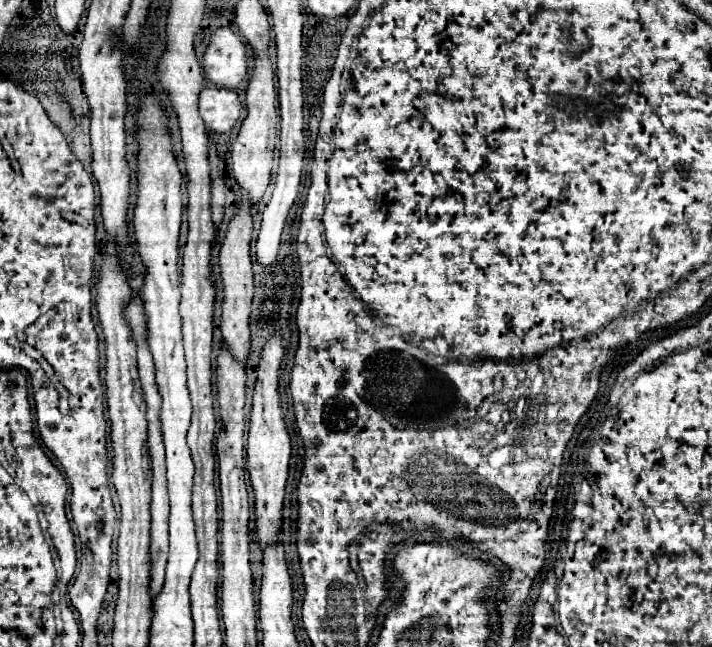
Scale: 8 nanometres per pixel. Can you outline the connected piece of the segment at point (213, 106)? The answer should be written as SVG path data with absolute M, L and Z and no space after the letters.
M205 87L199 93L199 115L215 133L231 131L241 117L241 99L227 87Z

